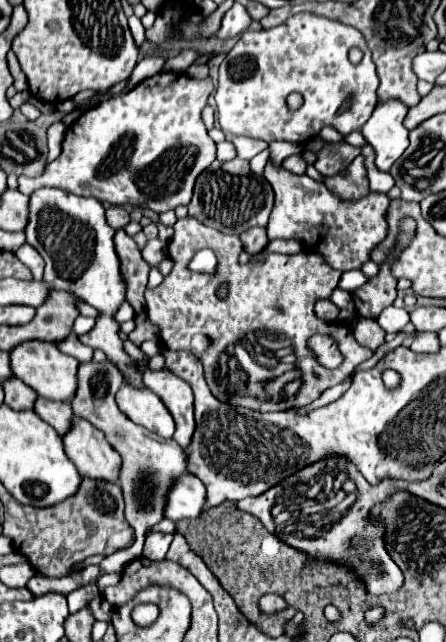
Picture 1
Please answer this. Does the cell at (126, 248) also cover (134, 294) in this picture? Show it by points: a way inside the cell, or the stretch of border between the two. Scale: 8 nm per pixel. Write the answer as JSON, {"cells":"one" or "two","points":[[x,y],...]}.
{"cells":"one","points":[[132,280]]}

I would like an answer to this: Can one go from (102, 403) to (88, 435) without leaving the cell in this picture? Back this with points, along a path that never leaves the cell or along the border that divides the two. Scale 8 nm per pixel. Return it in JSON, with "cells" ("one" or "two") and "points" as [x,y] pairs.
{"cells":"two","points":[[74,413],[92,422],[99,430],[102,430],[107,442],[120,454],[122,465],[118,481]]}

